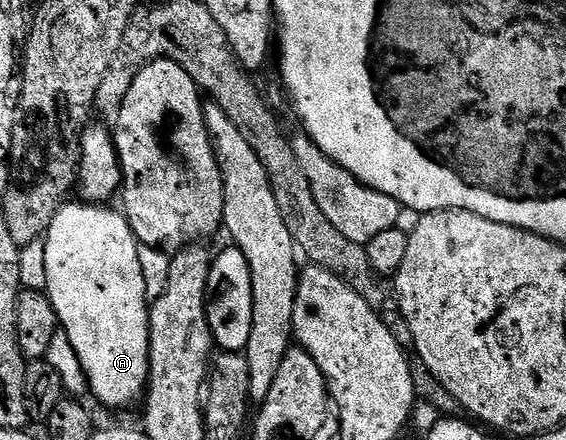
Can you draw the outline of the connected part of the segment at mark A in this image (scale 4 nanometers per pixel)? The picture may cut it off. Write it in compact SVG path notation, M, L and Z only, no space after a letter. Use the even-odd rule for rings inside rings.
M68 201L59 208L59 212L53 217L47 234L42 240L43 247L43 275L47 278L45 293L51 298L53 309L59 318L60 328L69 337L69 345L73 345L73 353L81 361L81 369L87 374L87 386L90 394L96 395L107 407L131 407L135 402L138 404L144 398L149 378L149 349L151 348L151 308L147 297L145 285L145 273L141 269L141 257L139 256L140 242L131 232L131 226L127 223L126 215L118 210L110 211L107 205L96 205L82 201Z

